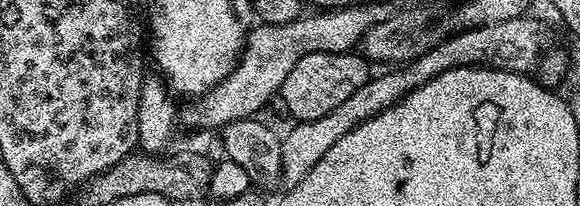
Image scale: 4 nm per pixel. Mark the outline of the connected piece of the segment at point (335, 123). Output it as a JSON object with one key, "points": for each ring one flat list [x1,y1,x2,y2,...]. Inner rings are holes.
{"points":[[524,16,522,18,514,18,513,20,501,20,497,24,489,24,488,26,473,26,470,28,460,29,455,32,452,38,436,41,430,50,426,50,420,54,418,58,411,59,410,63,402,68,391,68,388,74,379,74,368,77,365,84,361,84,361,88,357,88,357,92,353,92,353,96,349,96,349,100,345,100,341,104,337,104,337,108,333,108,333,112,329,112,329,116,321,116,317,120,309,120,308,122,295,122,292,130,282,135,281,160,283,161,283,171,281,182,284,187,290,188,296,186,303,177,311,171,313,164,317,164,317,160,321,160,321,156,325,156,325,152,329,152,329,148,333,148,333,144,337,144,337,140,341,140,341,136,345,136,353,128,357,128,363,122,369,121,373,116,377,116,383,110,388,110,390,106,395,106,407,94,412,94,417,88,421,88,429,80,433,80,437,76,441,76,441,72,449,72,453,68,461,68,462,66,490,66,492,70,514,70,516,72,527,72,538,63,541,55,544,53,543,45,547,42,547,30,532,16]]}

